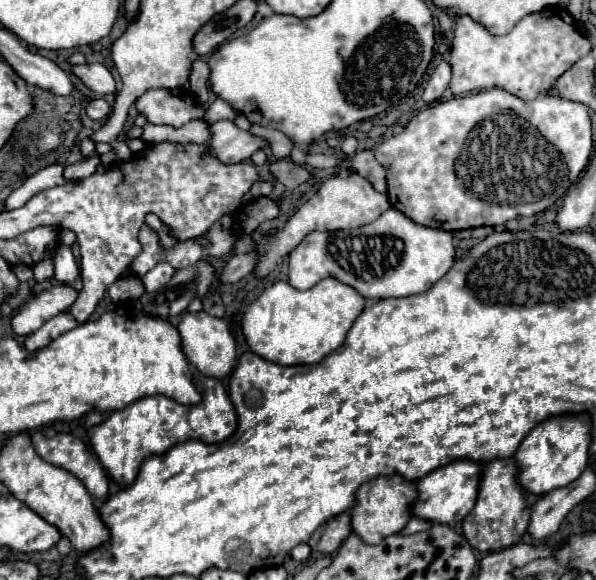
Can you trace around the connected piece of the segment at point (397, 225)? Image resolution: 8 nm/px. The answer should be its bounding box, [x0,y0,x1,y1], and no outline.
[288,209,454,299]

